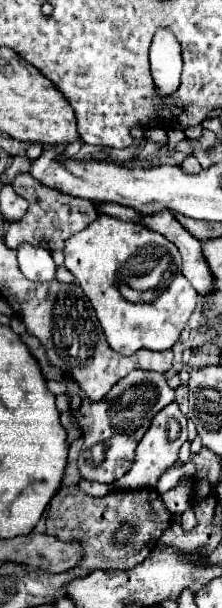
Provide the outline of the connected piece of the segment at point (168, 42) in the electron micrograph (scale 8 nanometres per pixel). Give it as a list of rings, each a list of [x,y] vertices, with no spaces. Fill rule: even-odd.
[[[162,27],[156,31],[149,59],[156,91],[162,97],[172,95],[180,85],[180,43],[170,33],[170,29]]]

